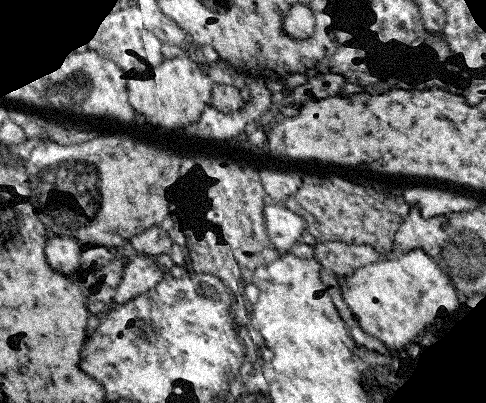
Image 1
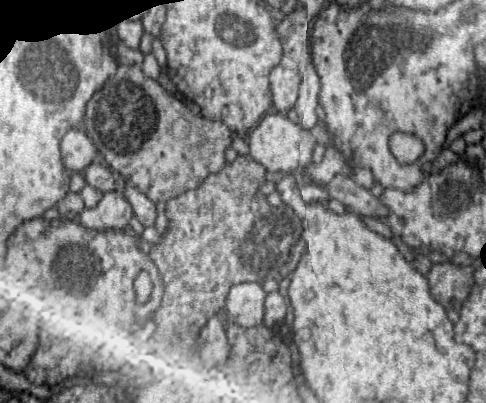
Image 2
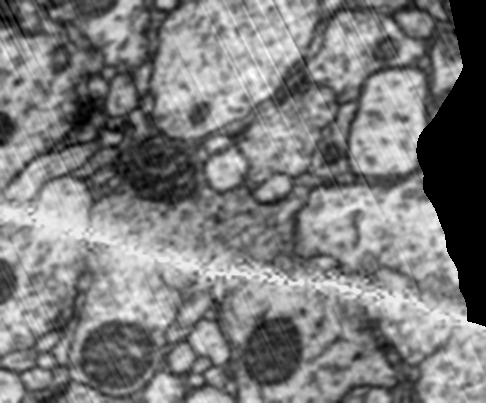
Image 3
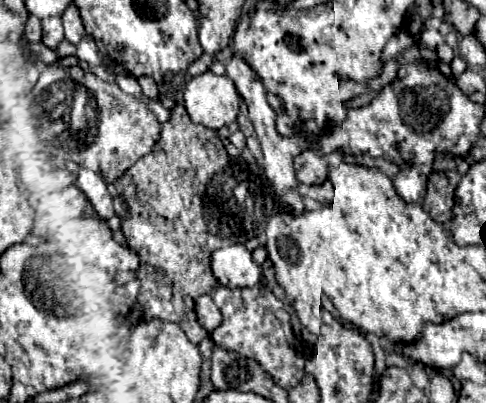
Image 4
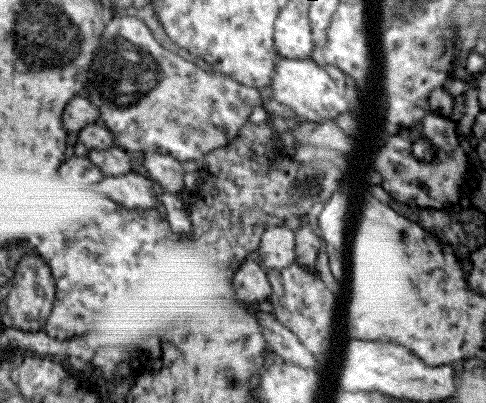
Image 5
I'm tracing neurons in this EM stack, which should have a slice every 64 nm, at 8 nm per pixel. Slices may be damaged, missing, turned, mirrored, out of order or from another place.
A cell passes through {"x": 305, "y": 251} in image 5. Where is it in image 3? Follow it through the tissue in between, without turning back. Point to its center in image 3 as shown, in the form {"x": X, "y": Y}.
{"x": 214, "y": 143}

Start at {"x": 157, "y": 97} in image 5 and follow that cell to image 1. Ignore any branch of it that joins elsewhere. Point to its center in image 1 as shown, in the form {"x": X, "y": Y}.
{"x": 110, "y": 188}

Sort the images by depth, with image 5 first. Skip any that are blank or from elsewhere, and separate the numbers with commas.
5, 1, 2, 3, 4

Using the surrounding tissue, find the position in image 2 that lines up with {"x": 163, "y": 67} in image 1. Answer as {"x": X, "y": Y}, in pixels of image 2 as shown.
{"x": 283, "y": 125}

